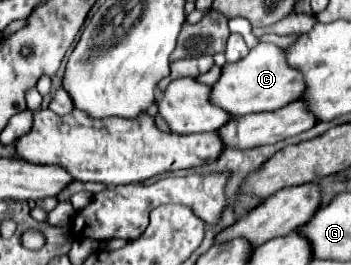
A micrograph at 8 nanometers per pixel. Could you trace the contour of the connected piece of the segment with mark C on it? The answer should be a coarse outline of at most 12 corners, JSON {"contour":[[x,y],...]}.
{"contour":[[260,43],[226,63],[210,103],[230,115],[276,111],[302,95],[302,73]]}

